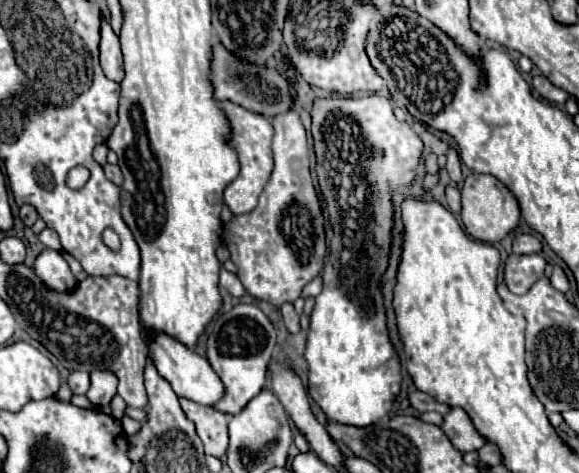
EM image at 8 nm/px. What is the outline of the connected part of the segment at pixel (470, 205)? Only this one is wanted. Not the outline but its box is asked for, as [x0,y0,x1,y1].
[462,173,520,243]

